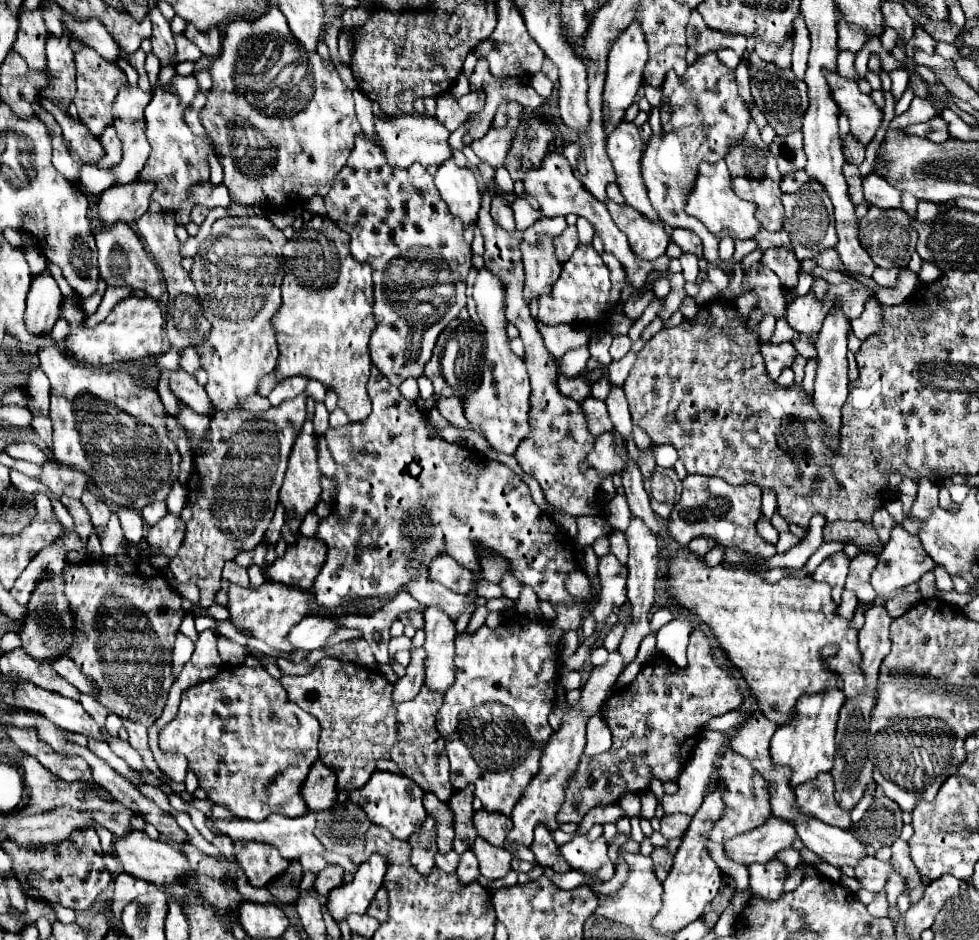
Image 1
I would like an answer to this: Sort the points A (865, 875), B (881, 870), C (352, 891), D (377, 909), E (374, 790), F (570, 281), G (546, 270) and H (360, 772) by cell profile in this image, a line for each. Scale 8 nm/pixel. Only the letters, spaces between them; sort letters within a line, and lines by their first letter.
A B
C
D
E
F
G
H

